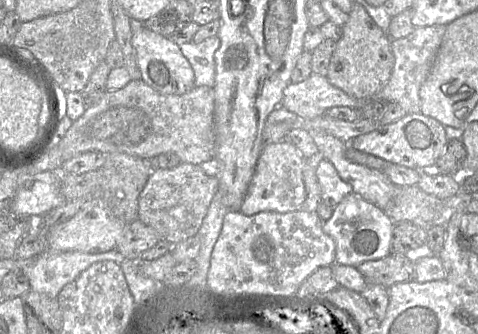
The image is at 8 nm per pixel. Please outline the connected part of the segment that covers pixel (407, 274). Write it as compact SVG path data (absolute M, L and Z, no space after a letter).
M390 253L379 260L363 262L357 268L368 283L380 284L385 288L415 280L414 263L405 254Z

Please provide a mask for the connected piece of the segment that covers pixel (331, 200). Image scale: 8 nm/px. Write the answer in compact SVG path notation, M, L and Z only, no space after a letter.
M318 158L315 161L315 172L322 203L336 207L345 196L353 193L352 186L340 178L333 164L327 159Z

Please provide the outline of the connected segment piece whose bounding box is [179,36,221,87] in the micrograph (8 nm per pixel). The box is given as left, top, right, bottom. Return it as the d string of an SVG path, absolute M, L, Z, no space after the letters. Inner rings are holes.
M213 36L198 44L191 41L179 45L194 70L195 86L214 87L216 75L214 55L220 44L219 37Z

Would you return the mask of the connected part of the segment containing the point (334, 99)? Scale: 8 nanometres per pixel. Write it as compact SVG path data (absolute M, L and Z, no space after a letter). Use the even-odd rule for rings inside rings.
M311 74L299 83L290 82L283 90L281 106L308 121L325 115L329 108L344 106L361 109L367 100L358 100L333 86L325 76Z

